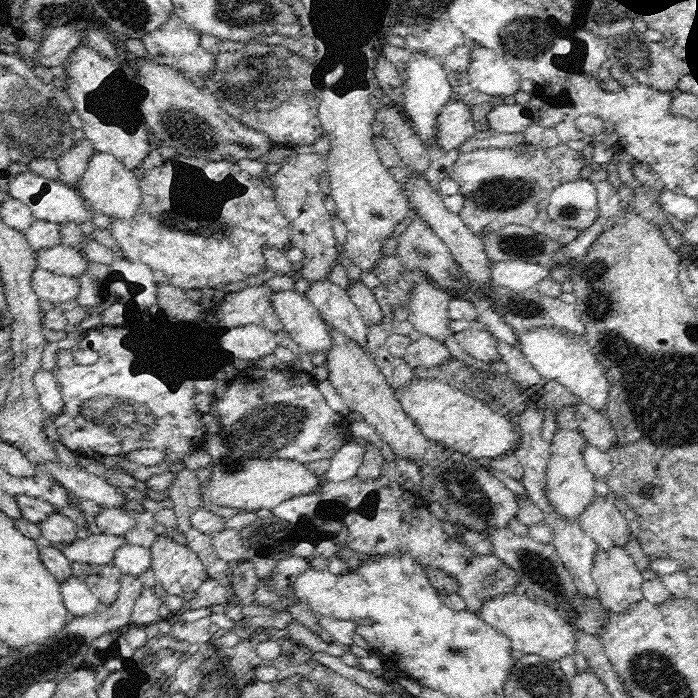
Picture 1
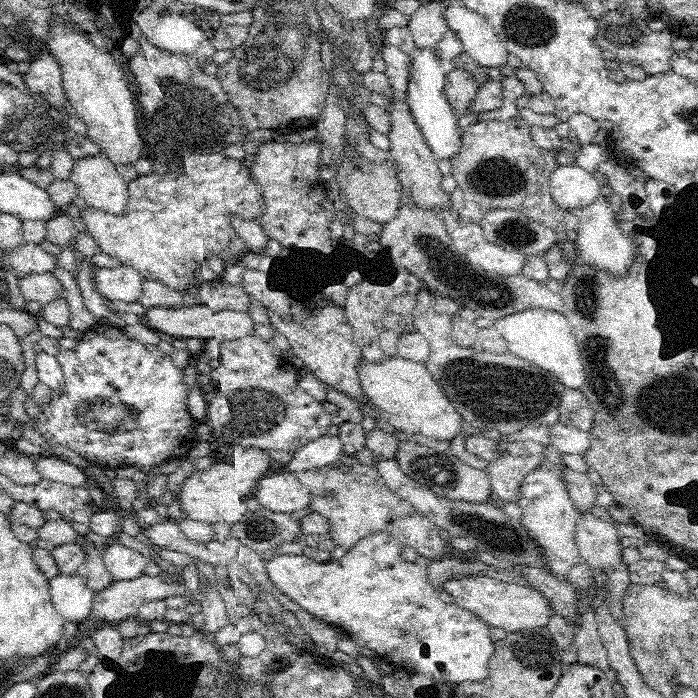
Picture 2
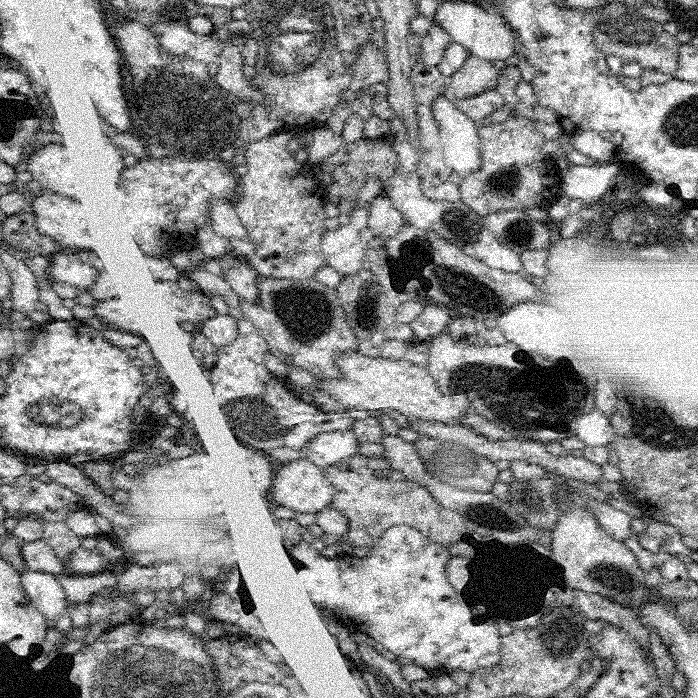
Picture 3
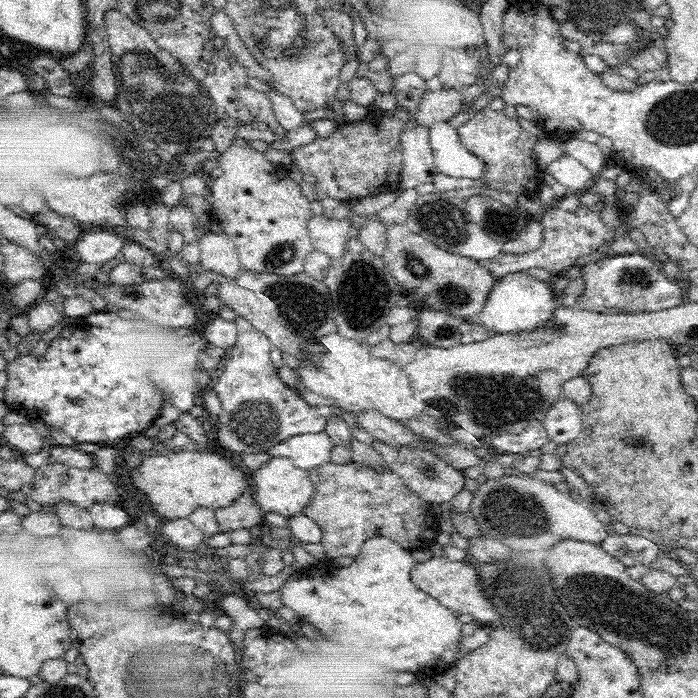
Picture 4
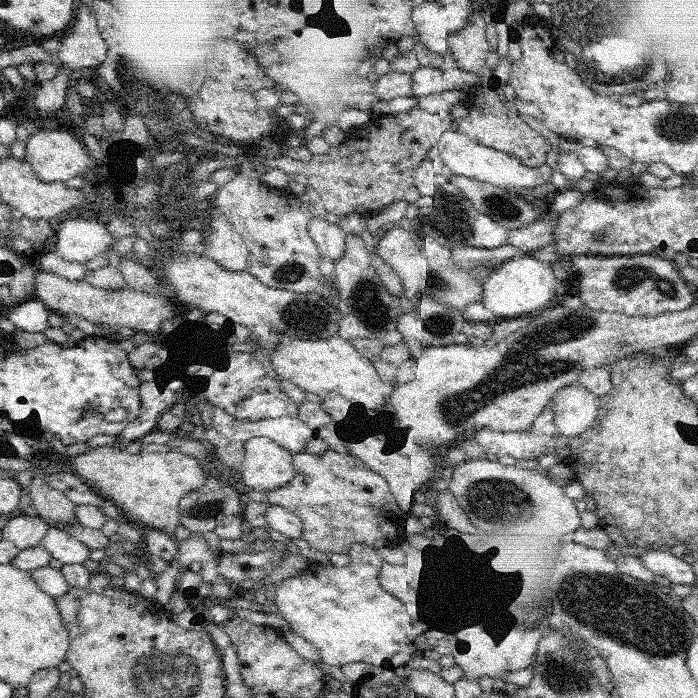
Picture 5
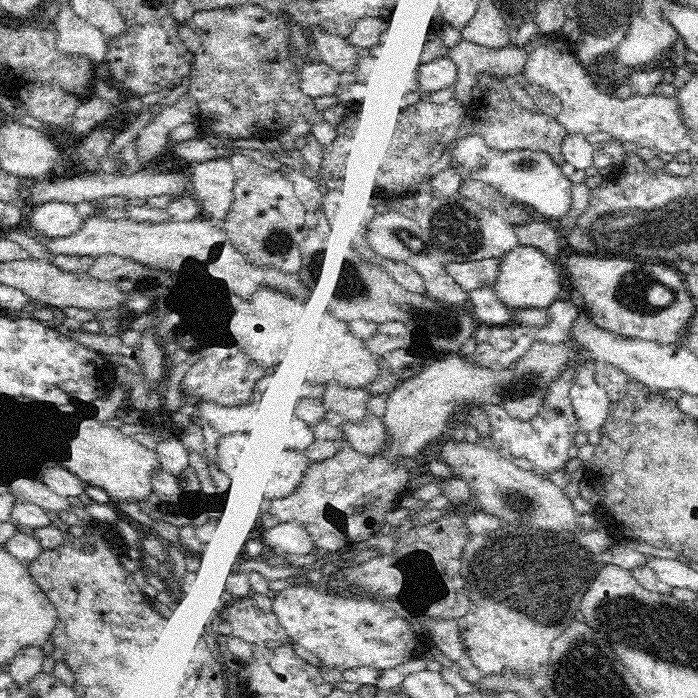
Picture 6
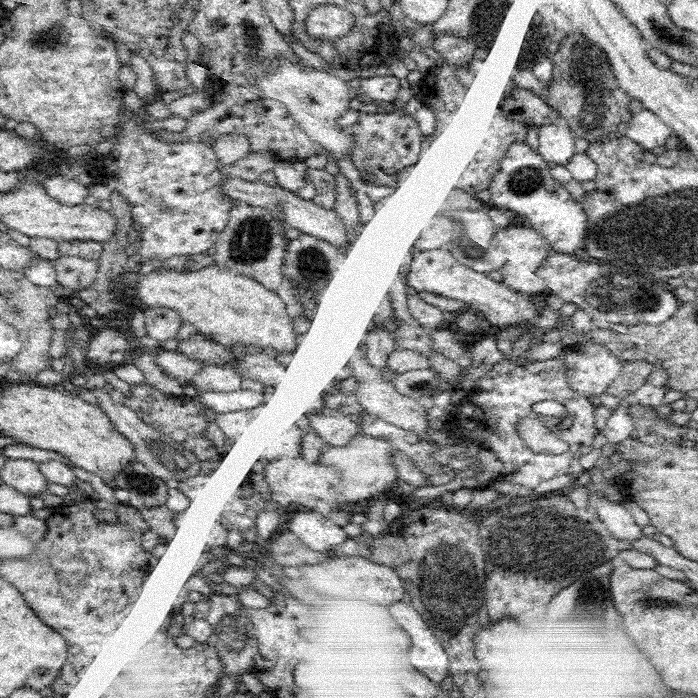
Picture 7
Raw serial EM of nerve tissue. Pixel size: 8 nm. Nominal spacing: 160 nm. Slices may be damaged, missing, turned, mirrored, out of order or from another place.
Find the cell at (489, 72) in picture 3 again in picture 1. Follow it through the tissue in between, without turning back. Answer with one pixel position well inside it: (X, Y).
(455, 124)

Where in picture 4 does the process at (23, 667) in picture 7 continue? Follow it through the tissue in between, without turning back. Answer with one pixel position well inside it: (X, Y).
(6, 612)

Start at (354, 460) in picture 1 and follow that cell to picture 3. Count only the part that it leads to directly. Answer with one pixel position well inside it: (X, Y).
(330, 449)

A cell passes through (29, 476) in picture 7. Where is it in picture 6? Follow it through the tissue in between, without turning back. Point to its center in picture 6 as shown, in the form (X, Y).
(28, 491)

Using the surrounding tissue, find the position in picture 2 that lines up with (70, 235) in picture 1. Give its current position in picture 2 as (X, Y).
(67, 244)

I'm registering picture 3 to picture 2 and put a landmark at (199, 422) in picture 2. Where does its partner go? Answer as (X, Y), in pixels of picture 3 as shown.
(172, 420)

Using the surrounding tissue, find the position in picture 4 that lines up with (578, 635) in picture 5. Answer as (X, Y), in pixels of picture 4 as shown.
(600, 644)

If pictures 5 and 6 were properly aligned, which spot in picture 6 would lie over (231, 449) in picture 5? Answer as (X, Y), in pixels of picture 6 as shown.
(210, 455)

